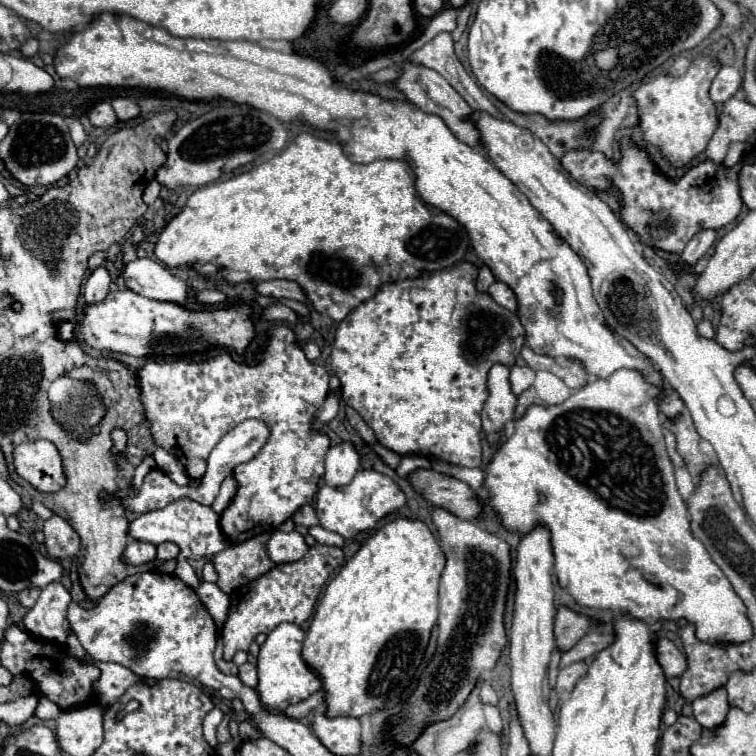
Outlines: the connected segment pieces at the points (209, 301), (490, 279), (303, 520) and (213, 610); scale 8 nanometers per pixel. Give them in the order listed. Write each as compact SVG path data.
M203 290L203 292L199 292L199 294L197 294L197 300L199 300L201 304L205 304L205 306L219 306L219 304L223 304L223 302L227 300L227 296L225 296L225 294L221 294L221 292Z
M483 266L481 270L479 270L479 278L477 278L477 290L481 290L481 292L485 292L493 282L495 282L497 278L493 276L493 272L487 268L487 266Z
M303 506L299 508L295 514L293 514L293 522L295 524L303 524L303 526L317 526L319 524L319 518L315 516L315 510L309 508L309 506Z
M203 581L201 582L201 586L197 588L197 596L201 598L201 602L205 604L205 608L213 616L217 628L221 628L223 622L225 622L225 618L227 618L227 610L229 610L229 598L227 598L227 594L221 592L221 588L217 584Z

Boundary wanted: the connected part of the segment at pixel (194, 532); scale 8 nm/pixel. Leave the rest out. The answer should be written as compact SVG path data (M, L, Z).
M179 498L163 510L153 510L153 512L145 512L145 514L137 516L129 526L129 534L137 540L145 540L151 544L175 542L181 548L179 556L185 560L213 558L217 552L221 552L229 546L229 542L225 540L221 526L219 526L219 514L215 514L211 510L211 506L203 506L191 498Z

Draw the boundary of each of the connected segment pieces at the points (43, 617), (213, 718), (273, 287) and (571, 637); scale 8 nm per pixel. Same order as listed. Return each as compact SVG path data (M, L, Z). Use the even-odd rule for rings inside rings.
M53 582L41 590L37 604L23 618L25 630L43 640L53 640L65 644L69 622L67 608L71 604L71 594L61 582Z
M213 708L207 716L205 716L205 720L203 720L203 734L205 734L205 738L207 738L207 742L213 746L213 748L217 748L219 744L217 744L217 738L215 738L215 730L217 730L217 724L223 720L223 712L219 710L219 708Z
M267 280L267 282L255 282L257 292L261 296L275 296L275 298L291 298L299 302L307 302L307 296L303 288L297 282L291 280Z
M559 606L553 626L555 626L553 632L555 632L557 648L567 652L595 626L595 622L587 616L581 616L581 614L569 610L567 606Z

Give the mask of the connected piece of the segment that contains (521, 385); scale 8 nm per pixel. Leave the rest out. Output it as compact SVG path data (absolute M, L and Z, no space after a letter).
M513 366L511 368L511 390L519 396L521 392L525 392L527 388L531 388L535 380L535 372L529 366Z

